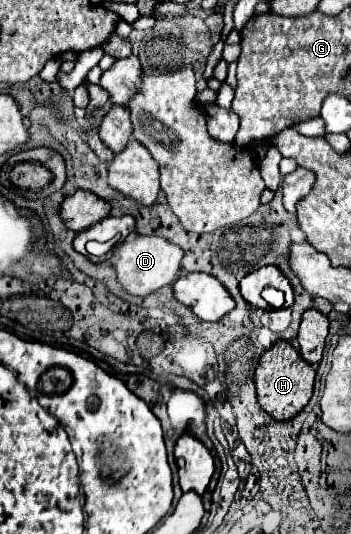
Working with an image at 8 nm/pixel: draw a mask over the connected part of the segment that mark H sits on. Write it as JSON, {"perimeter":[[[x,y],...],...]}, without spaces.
{"perimeter":[[[277,341],[269,351],[263,353],[255,369],[255,385],[259,405],[277,421],[293,419],[311,399],[315,369],[305,363],[299,351],[289,341]]]}

